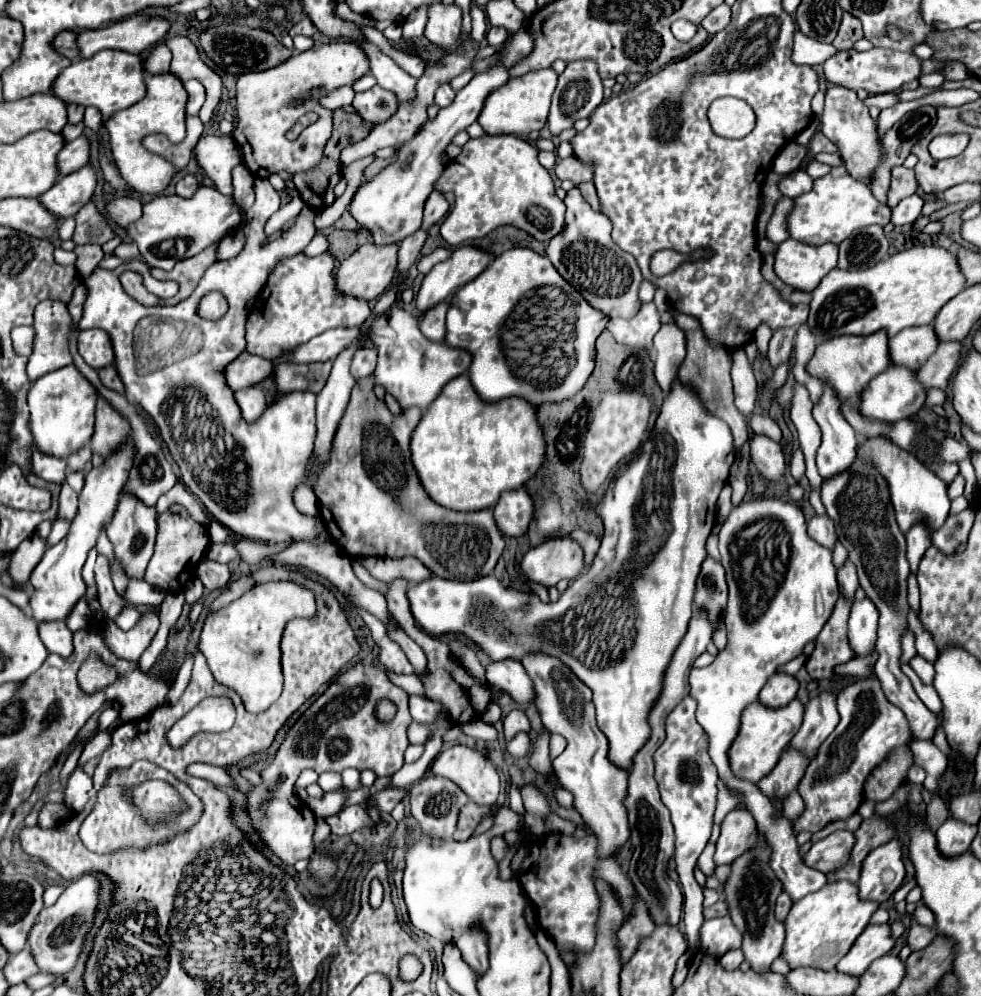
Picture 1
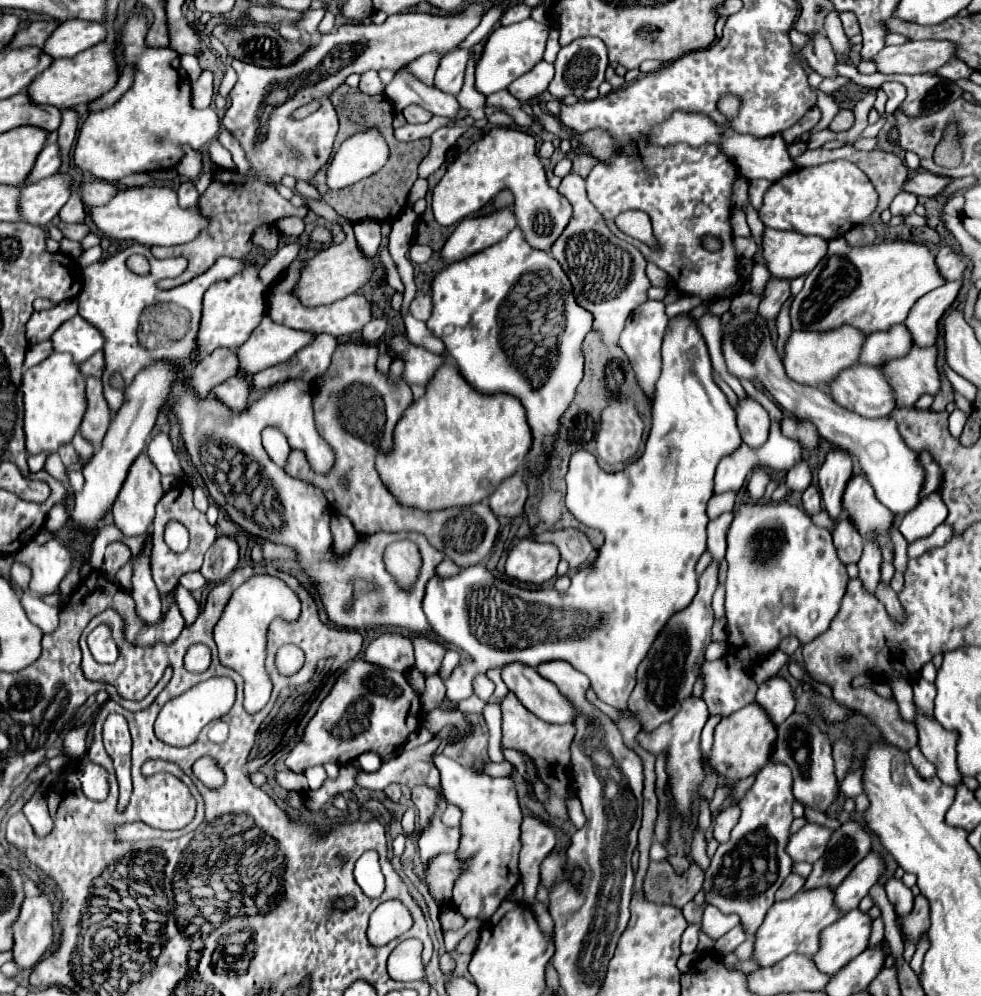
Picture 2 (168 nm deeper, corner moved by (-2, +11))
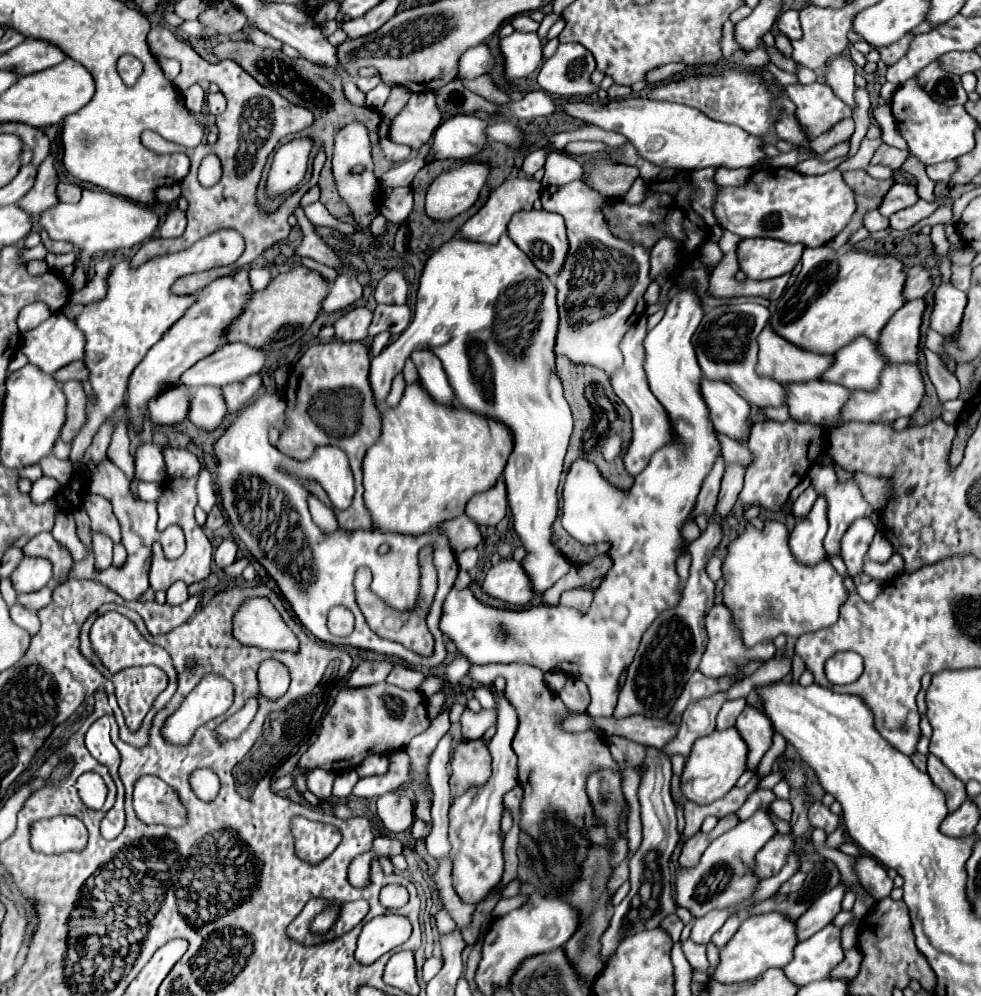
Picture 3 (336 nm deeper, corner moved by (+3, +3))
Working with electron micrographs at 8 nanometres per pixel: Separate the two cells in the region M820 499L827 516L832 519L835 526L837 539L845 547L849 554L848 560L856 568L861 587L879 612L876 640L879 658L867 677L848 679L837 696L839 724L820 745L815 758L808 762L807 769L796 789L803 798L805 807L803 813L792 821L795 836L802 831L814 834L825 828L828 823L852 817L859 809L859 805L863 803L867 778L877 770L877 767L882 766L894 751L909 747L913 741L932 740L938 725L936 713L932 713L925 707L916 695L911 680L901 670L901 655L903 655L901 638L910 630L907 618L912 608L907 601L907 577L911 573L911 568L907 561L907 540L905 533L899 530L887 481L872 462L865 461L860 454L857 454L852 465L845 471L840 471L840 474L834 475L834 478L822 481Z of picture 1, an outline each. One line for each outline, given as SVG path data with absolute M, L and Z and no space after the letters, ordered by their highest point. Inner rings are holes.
M857 454L845 471L822 481L820 499L835 526L837 539L845 547L849 554L848 560L856 568L861 587L879 612L876 640L879 658L874 670L883 692L893 705L903 711L915 740L932 740L938 725L936 713L925 707L916 695L911 680L901 670L901 638L910 630L907 618L912 608L907 601L907 577L911 568L907 561L907 540L905 533L899 530L888 483L872 462L865 461Z
M874 668L867 677L850 678L837 696L839 724L820 745L796 791L803 798L803 813L792 821L793 833L817 833L828 823L847 820L859 809L865 796L867 778L899 748L910 746L915 736L903 711L893 705L883 692Z

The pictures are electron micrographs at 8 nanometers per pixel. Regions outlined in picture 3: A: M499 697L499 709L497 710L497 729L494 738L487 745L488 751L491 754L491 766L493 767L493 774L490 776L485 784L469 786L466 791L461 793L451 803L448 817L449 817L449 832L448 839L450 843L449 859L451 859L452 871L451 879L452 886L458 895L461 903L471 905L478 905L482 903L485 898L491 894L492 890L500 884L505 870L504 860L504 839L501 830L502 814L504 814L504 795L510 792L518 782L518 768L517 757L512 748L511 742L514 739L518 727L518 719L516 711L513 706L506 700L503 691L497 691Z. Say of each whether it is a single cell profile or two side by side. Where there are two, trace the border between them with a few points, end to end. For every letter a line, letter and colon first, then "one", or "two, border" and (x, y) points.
A: one

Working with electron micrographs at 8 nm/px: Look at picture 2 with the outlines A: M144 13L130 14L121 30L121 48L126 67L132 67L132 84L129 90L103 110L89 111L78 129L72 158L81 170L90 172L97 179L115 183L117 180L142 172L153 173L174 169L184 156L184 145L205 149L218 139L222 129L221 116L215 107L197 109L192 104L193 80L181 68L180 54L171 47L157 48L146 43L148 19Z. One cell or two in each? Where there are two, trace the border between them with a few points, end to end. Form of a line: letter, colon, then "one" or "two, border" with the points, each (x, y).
A: one

